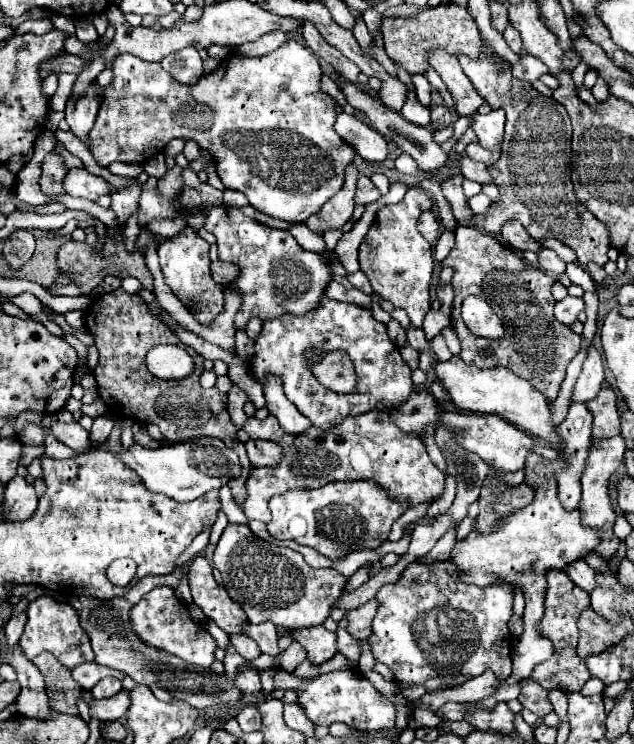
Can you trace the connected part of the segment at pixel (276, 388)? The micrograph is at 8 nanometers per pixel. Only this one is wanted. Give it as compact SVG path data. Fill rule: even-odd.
M269 376L265 380L263 392L265 392L265 400L267 400L269 414L273 414L279 420L279 426L287 434L301 434L301 432L307 432L309 426L313 426L311 420L307 416L303 416L291 400L285 398L279 378Z

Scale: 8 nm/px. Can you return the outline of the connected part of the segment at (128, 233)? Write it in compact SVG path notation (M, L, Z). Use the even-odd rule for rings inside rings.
M138 207L138 209L128 218L125 225L125 230L123 232L123 236L125 238L125 246L129 252L134 250L137 237L142 231L141 227L137 223L139 212L140 208Z

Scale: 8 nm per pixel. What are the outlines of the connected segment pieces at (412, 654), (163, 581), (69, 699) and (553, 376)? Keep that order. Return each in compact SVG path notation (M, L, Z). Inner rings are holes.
M433 562L433 564L409 564L397 578L397 582L389 582L389 584L383 584L379 588L379 592L375 594L375 600L379 602L379 610L377 610L377 616L373 620L373 634L369 638L369 644L371 644L371 650L373 650L373 656L377 662L383 662L387 664L397 682L401 684L411 684L411 682L417 682L417 684L423 684L427 690L437 690L437 688L451 688L451 686L457 686L461 684L461 676L479 676L483 674L487 668L493 670L497 674L497 678L505 680L511 676L511 632L509 632L509 618L511 618L511 608L513 608L513 588L507 584L507 582L499 582L499 584L491 584L491 586L473 586L473 584L465 584L459 580L457 576L457 570L453 568L451 562Z
M179 566L169 576L145 576L121 598L97 600L97 598L89 598L89 596L75 596L75 598L71 598L71 606L79 612L79 624L91 640L91 648L95 652L97 664L123 670L137 684L145 684L145 686L157 684L157 686L165 688L167 692L171 692L177 700L183 700L197 710L235 702L241 698L241 692L235 684L227 682L225 676L217 676L213 670L185 664L181 658L145 644L143 640L139 640L139 636L133 632L131 624L129 624L129 612L141 600L143 594L147 594L151 588L159 585L166 585L177 590L183 574L185 574L183 566Z
M51 652L35 656L35 666L45 676L45 690L53 710L77 716L77 698L81 696L81 686L73 680L71 670L65 668Z
M457 226L455 246L441 264L455 270L451 280L455 290L451 324L461 340L459 356L463 358L463 362L477 368L511 368L517 376L531 380L531 384L539 392L545 392L545 396L549 396L547 400L555 400L565 378L565 368L579 352L581 344L581 336L575 334L571 328L559 324L553 316L555 298L551 294L551 286L557 280L525 262L515 250L501 244L489 232L481 232L473 226ZM471 294L485 298L495 314L503 320L507 328L503 340L483 340L471 334L467 326L461 326L461 302ZM485 348L493 350L493 354L481 356L481 350Z

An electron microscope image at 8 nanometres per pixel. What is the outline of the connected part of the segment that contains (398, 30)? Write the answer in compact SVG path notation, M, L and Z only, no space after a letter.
M439 4L435 8L429 8L413 18L383 18L383 36L385 36L385 52L387 56L403 66L411 76L413 74L425 74L429 70L427 52L431 50L445 50L453 56L467 54L469 58L481 56L483 40L479 36L477 24L471 16L471 12L459 4Z

